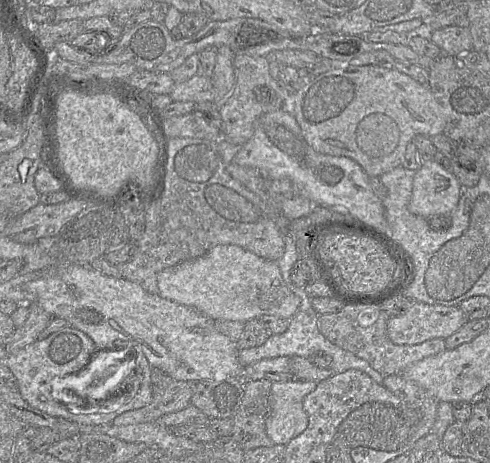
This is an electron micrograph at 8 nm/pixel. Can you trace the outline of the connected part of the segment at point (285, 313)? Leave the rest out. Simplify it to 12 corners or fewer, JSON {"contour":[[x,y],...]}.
{"contour":[[217,245],[162,270],[159,295],[213,321],[291,319],[276,261]]}

